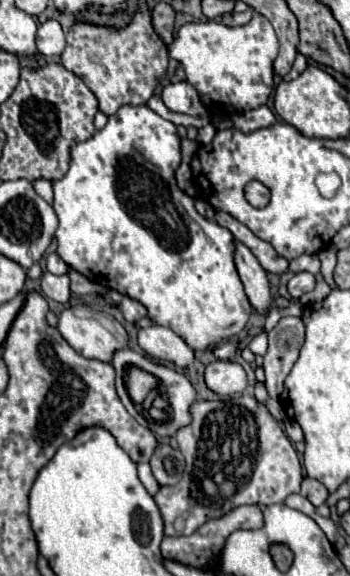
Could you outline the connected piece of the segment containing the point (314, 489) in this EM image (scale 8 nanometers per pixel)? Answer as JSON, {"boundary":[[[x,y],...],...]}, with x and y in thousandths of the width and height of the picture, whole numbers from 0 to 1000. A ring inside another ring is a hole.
{"boundary":[[[874,828],[874,832],[863,835],[863,852],[857,852],[857,859],[874,863],[897,880],[909,880],[909,877],[920,877],[920,873],[937,866],[943,856],[937,856],[937,849],[931,849],[914,835]]]}

